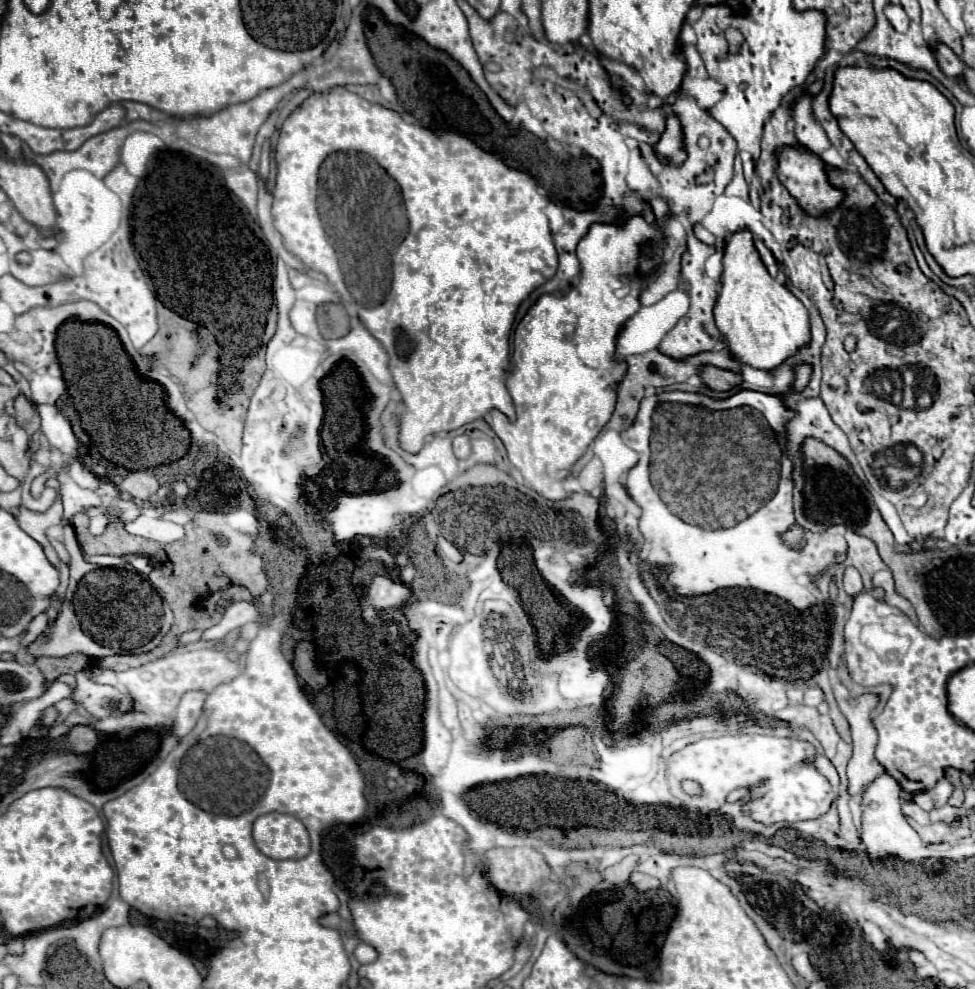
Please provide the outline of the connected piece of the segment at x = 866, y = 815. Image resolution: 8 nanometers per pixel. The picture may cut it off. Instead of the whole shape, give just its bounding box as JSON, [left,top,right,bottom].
[862,773,932,861]

